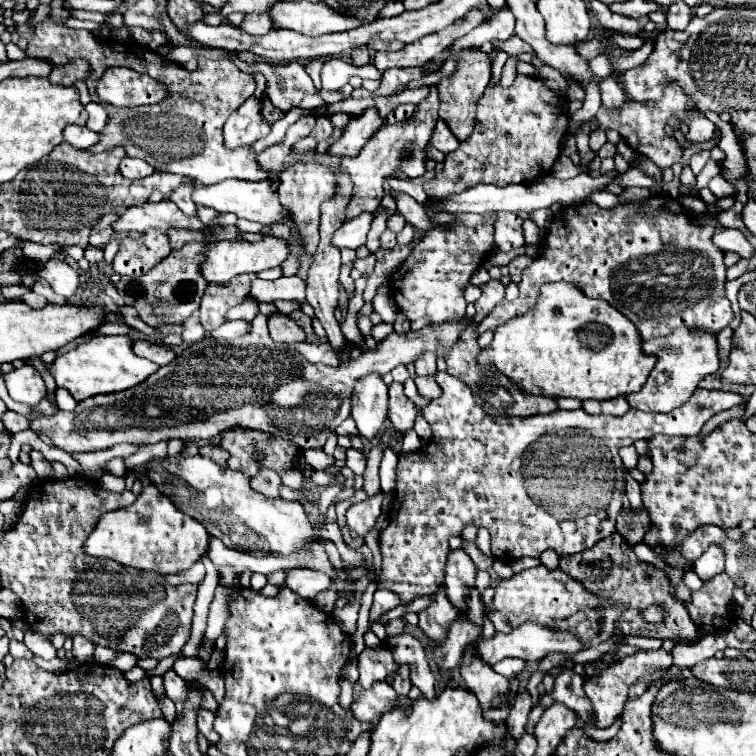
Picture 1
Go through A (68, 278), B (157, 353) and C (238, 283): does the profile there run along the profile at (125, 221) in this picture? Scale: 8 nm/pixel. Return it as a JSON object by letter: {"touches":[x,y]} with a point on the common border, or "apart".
{"A":"apart","B":"apart","C":"apart"}

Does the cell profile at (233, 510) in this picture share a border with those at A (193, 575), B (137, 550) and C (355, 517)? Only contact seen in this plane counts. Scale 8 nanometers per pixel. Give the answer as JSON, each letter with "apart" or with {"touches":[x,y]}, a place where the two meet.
{"A":"apart","B":{"touches":[180,509]},"C":"apart"}

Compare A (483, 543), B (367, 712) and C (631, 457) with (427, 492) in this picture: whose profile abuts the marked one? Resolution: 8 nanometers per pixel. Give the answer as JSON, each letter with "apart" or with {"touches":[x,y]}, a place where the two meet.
{"A":{"touches":[489,540]},"B":"apart","C":{"touches":[620,456]}}

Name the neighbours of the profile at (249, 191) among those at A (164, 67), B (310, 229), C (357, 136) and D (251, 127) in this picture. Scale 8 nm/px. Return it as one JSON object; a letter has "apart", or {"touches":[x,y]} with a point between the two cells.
{"A":{"touches":[231,178]},"B":{"touches":[281,204]},"C":"apart","D":"apart"}

